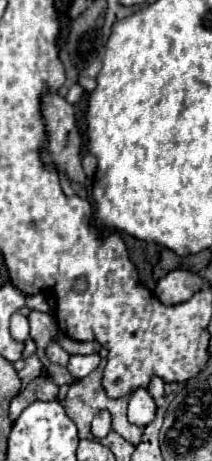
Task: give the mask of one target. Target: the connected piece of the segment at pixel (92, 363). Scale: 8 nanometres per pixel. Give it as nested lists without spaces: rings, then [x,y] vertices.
[[[72,355],[68,361],[68,371],[72,373],[72,377],[82,379],[86,377],[90,371],[94,371],[100,363],[98,355]]]

